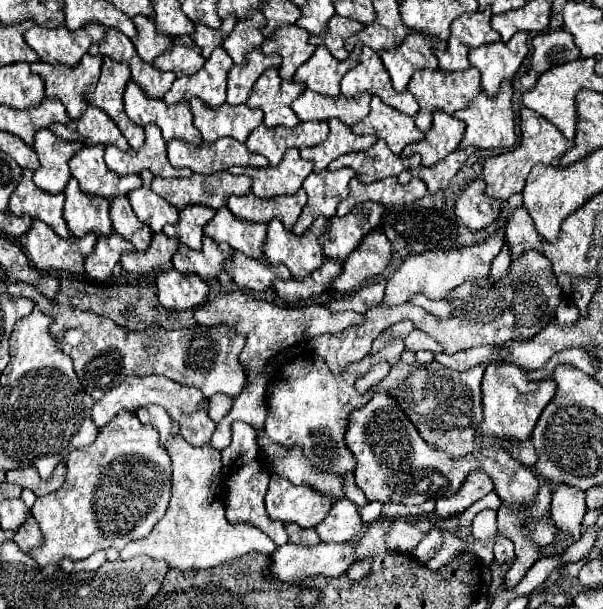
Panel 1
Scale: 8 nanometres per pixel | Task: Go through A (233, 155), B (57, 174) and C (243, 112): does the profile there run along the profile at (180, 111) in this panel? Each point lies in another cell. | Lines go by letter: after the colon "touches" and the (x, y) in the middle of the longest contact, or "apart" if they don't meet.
A: touches (185, 140)
B: apart
C: touches (194, 122)

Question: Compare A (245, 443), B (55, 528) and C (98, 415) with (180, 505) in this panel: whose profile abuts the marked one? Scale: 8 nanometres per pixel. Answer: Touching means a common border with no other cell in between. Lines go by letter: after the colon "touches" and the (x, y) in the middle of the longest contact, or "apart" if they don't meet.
A: touches (221, 466)
B: touches (167, 505)
C: touches (186, 438)

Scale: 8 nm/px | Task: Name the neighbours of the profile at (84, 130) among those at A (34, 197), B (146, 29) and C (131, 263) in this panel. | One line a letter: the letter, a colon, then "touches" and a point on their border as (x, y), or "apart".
A: apart
B: apart
C: apart

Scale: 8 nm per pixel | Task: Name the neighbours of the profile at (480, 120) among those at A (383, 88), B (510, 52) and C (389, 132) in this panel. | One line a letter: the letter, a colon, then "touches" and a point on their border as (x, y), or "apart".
A: apart
B: touches (497, 91)
C: apart

